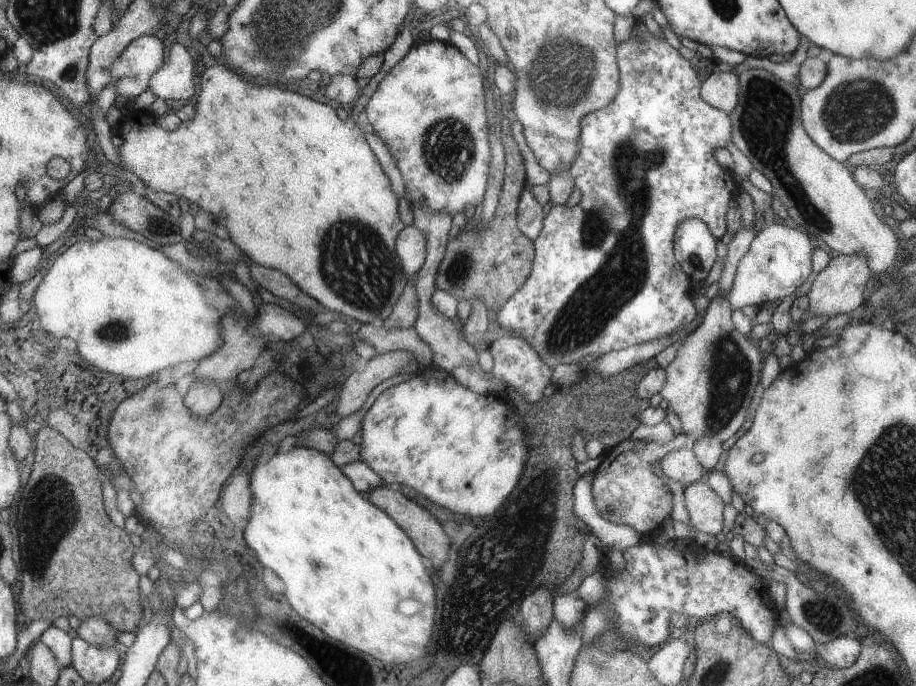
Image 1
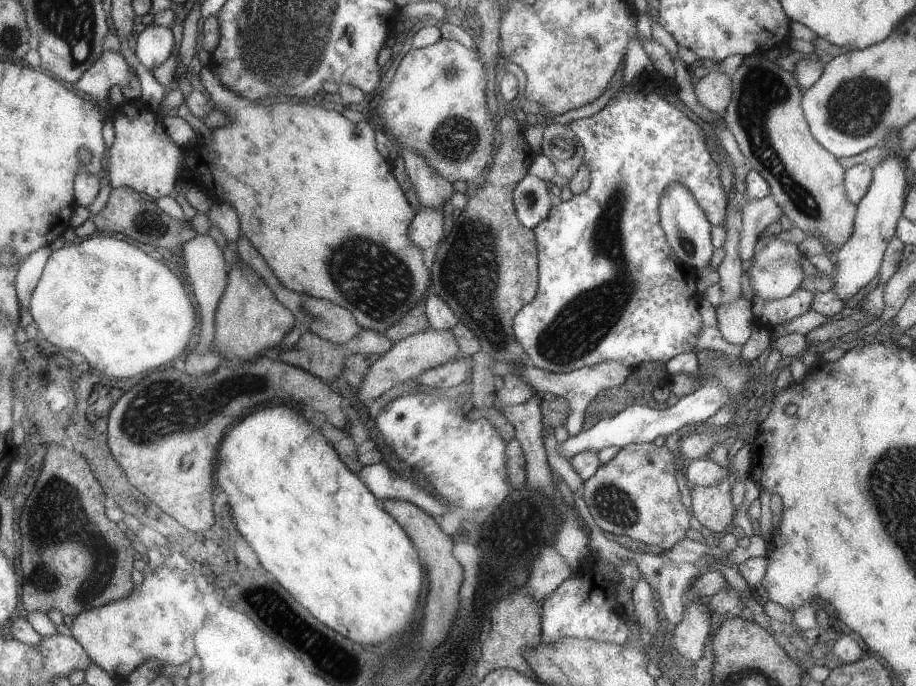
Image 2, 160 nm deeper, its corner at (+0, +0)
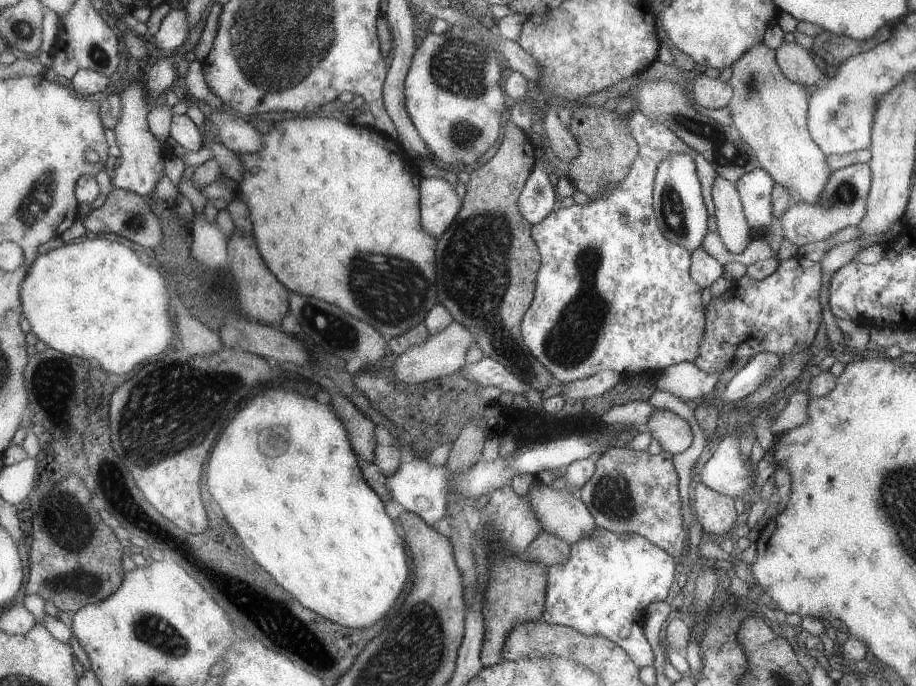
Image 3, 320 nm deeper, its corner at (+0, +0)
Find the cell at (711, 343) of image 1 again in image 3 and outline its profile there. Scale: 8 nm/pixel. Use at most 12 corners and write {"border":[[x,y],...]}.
{"border":[[717,176],[716,232],[741,254],[753,236],[732,182]]}

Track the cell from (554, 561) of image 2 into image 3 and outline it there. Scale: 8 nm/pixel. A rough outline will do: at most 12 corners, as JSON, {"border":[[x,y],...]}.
{"border":[[541,531],[523,552],[545,569],[570,553],[553,533]]}

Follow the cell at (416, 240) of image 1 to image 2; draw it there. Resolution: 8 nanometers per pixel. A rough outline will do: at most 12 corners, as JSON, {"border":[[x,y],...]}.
{"border":[[420,208],[408,239],[423,253],[443,236],[441,209]]}

